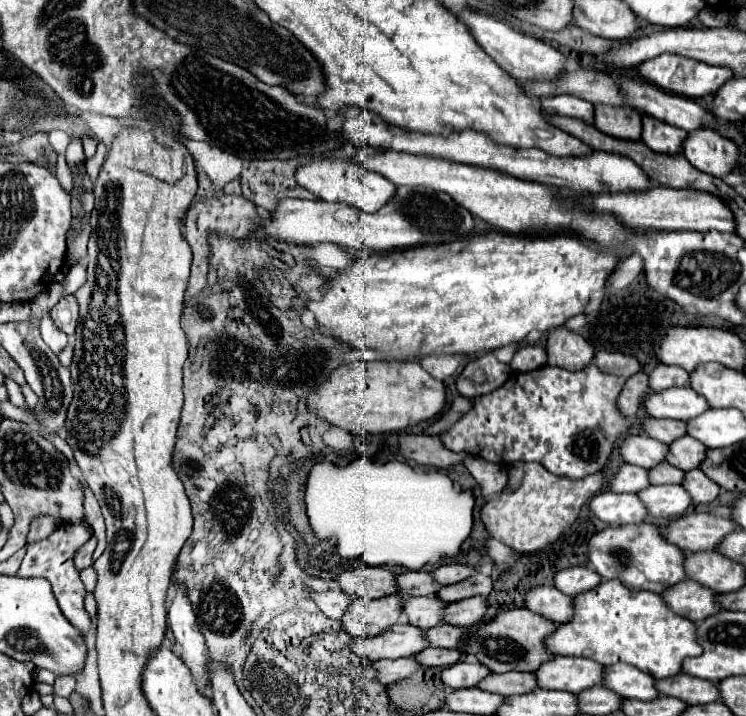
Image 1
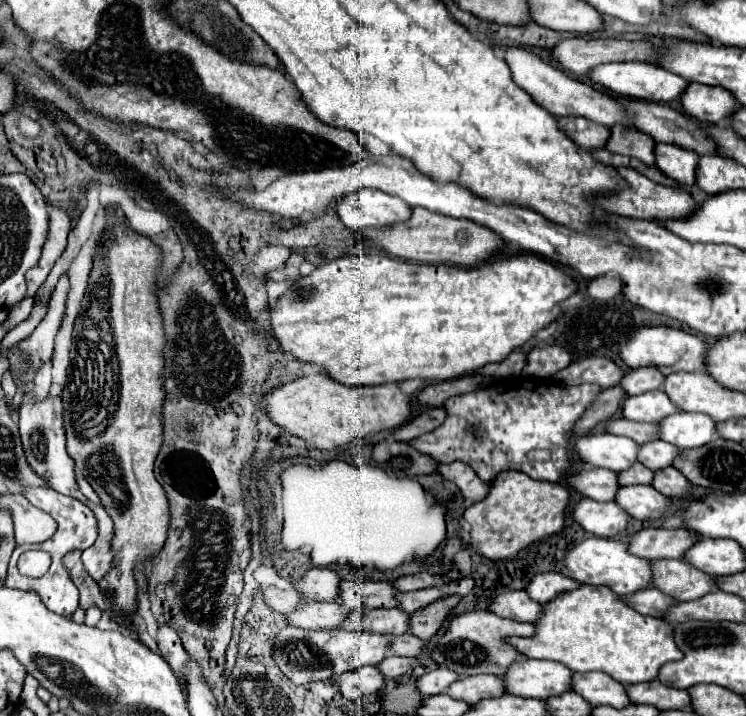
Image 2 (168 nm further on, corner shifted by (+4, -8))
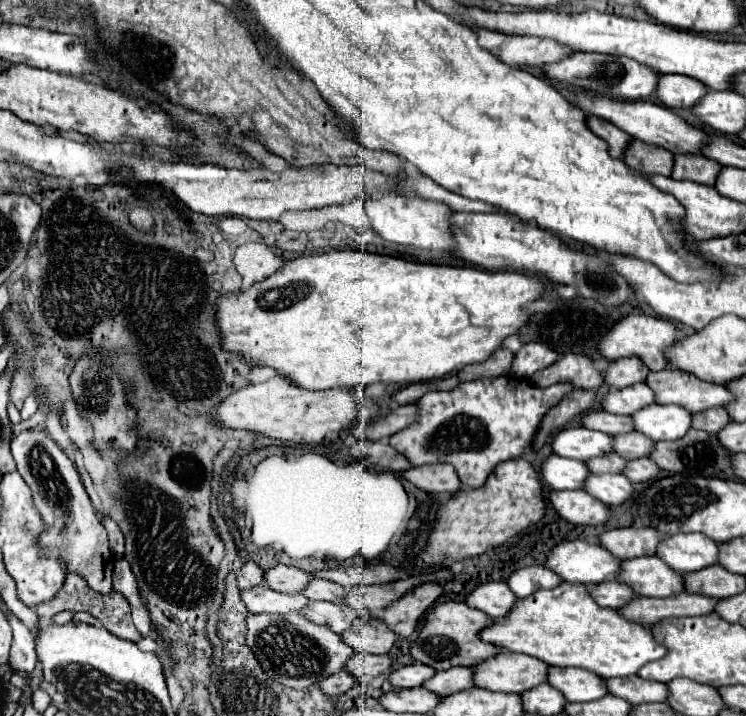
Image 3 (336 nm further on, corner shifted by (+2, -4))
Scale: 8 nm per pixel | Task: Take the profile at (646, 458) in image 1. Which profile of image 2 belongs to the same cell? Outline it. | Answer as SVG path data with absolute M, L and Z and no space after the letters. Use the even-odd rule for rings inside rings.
M606 432L578 438L574 444L574 454L578 454L586 464L622 472L636 462L638 448L640 446L634 440Z

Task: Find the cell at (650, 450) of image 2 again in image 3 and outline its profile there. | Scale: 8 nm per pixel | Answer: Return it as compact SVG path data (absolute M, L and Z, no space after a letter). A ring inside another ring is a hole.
M628 432L614 436L614 452L620 456L626 456L626 460L648 456L654 448L654 442L640 432Z

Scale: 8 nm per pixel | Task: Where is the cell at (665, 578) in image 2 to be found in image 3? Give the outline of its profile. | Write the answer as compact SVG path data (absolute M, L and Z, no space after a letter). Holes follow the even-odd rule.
M656 556L622 560L622 576L618 576L618 580L630 584L638 596L662 598L684 592L682 574L674 572Z

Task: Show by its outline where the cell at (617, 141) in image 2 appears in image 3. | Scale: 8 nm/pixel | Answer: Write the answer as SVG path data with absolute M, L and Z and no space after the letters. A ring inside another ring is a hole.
M634 140L634 144L626 148L624 162L644 176L654 176L654 174L670 176L674 168L674 154L664 148L650 146L642 140Z

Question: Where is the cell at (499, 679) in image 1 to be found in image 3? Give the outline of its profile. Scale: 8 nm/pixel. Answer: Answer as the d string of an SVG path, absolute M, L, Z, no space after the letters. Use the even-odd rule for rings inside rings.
M450 668L446 672L436 672L422 686L426 686L430 692L436 692L438 696L448 696L448 694L474 686L472 670L470 668Z

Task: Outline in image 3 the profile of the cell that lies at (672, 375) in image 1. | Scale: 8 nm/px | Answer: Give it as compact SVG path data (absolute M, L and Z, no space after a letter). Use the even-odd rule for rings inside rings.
M622 358L622 360L614 360L604 372L604 384L608 384L610 388L624 388L630 386L634 382L644 382L646 374L650 370L642 364L642 360L638 358Z

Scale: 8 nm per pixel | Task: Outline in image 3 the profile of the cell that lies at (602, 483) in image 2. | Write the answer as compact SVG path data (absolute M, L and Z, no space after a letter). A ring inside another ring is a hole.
M550 454L540 466L540 476L552 490L580 490L590 472L578 460Z

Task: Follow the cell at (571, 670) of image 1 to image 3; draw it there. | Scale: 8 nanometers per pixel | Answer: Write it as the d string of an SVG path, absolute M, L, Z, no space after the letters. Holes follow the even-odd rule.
M498 652L490 660L474 666L474 686L490 692L514 692L522 694L542 682L546 682L548 664L526 654Z

